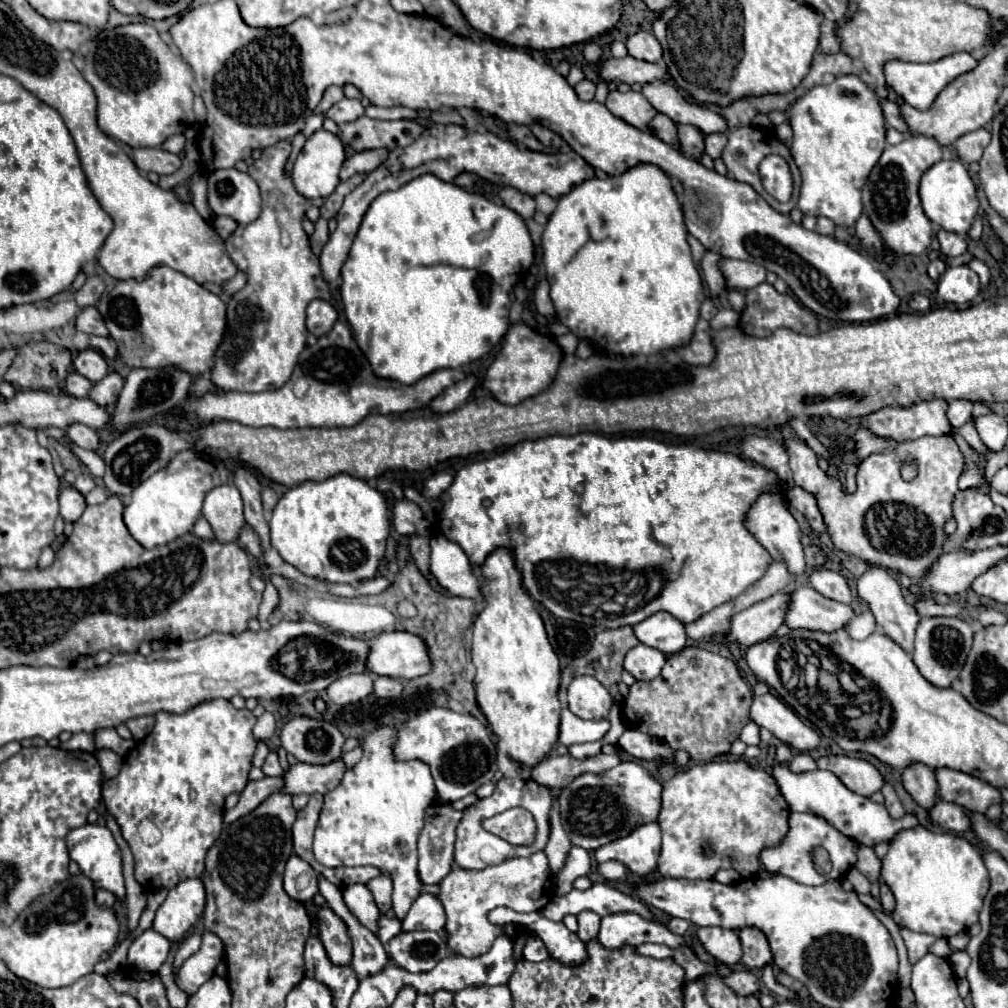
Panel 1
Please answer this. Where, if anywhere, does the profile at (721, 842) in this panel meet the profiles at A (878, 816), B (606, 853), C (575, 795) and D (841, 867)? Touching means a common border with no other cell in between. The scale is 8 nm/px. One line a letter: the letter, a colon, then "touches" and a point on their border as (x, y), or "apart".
A: touches (780, 790)
B: touches (660, 843)
C: touches (661, 800)
D: touches (777, 844)

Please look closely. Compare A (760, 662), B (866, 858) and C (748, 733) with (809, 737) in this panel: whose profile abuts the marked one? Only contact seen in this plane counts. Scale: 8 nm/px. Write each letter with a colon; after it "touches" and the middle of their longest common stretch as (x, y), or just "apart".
A: touches (791, 707)
B: apart
C: touches (755, 723)

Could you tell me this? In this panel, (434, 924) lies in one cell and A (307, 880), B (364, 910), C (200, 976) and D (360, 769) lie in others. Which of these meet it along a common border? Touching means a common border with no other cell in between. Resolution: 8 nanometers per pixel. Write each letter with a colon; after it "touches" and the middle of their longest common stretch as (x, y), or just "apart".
A: apart
B: apart
C: apart
D: touches (411, 906)

